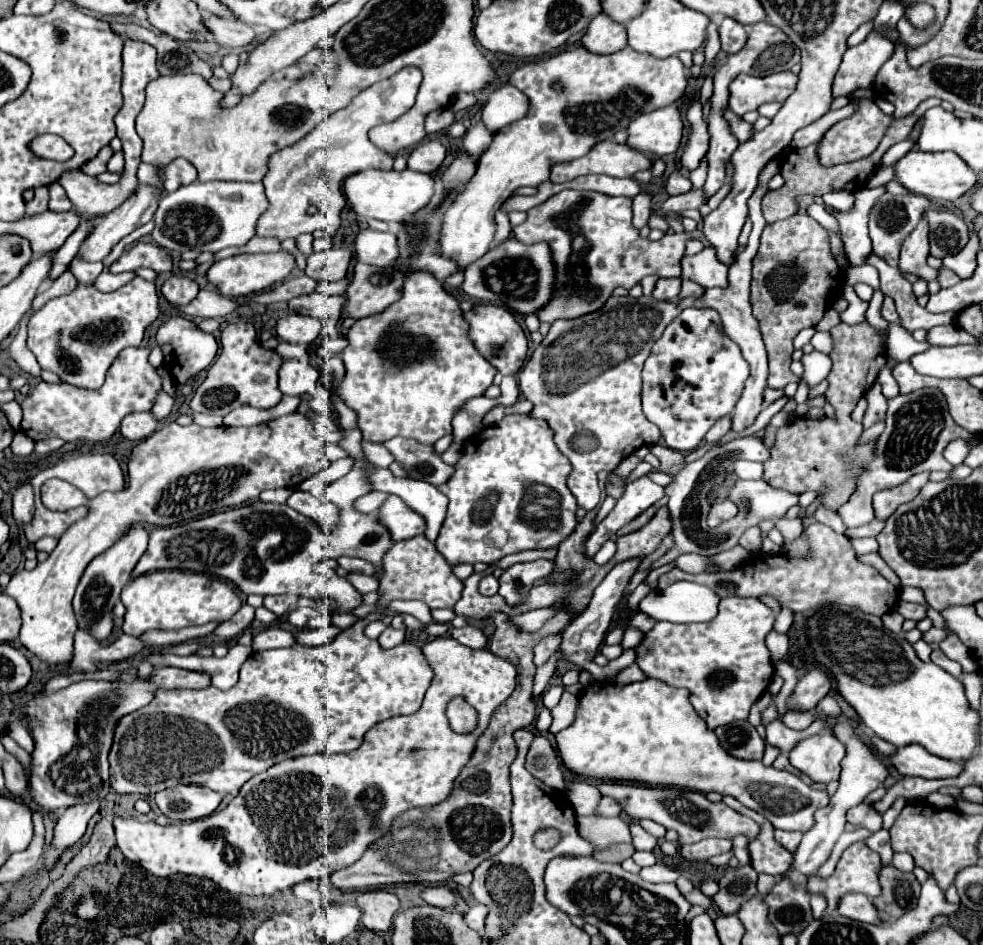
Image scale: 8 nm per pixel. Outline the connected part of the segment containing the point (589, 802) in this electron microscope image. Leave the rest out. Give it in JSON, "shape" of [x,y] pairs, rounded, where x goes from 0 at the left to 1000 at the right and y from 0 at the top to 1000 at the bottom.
{"shape":[[[585,828],[583,832],[579,832],[575,836],[579,849],[583,851],[587,863],[607,863],[605,861],[605,853],[609,853],[609,844],[611,844],[611,838],[597,830],[597,828]]]}

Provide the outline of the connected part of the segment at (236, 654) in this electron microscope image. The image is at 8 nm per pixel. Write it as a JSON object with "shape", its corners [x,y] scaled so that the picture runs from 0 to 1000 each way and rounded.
{"shape":[[[239,681],[233,686],[229,696],[219,694],[180,694],[180,692],[150,692],[145,696],[139,696],[141,701],[152,701],[156,705],[180,705],[200,711],[215,713],[217,726],[223,730],[233,730],[243,722],[243,710],[246,703],[256,691],[255,685]]]}

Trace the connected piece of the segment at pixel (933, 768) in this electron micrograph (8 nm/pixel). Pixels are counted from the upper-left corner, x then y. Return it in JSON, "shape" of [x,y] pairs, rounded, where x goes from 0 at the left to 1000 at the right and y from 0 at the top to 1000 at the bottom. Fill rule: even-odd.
{"shape":[[[925,787],[915,792],[906,800],[906,806],[917,819],[935,821],[935,823],[972,823],[980,817],[978,806],[949,800],[935,787]]]}

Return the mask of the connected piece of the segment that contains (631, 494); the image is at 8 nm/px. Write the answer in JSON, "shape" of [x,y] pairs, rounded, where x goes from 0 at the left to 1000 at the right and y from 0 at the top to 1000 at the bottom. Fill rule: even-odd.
{"shape":[[[658,504],[638,512],[638,516],[636,516],[634,525],[628,529],[626,538],[609,552],[609,557],[599,567],[599,571],[597,571],[597,588],[603,590],[603,586],[611,580],[613,574],[617,574],[630,559],[640,554],[644,548],[648,548],[652,542],[656,542],[660,535],[664,535],[674,525],[677,525],[674,516],[668,514]]]}

